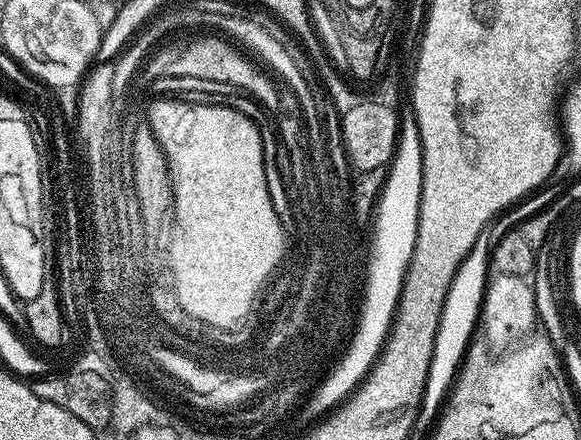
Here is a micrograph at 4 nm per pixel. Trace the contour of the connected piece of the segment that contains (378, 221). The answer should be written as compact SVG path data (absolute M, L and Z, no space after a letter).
M412 109L406 110L399 116L396 151L393 152L393 158L387 168L385 186L376 202L375 214L371 220L373 252L369 255L369 267L367 263L369 276L366 274L363 279L365 303L360 311L365 314L365 335L361 335L361 339L357 339L357 347L349 351L349 359L345 359L345 367L337 371L337 379L333 379L337 387L325 387L325 391L321 391L316 396L317 408L324 406L328 409L332 408L338 400L348 396L351 389L356 388L357 384L368 375L370 367L377 361L383 346L383 336L388 332L393 312L397 309L397 299L401 295L405 270L411 261L411 253L415 249L421 204L421 138Z

